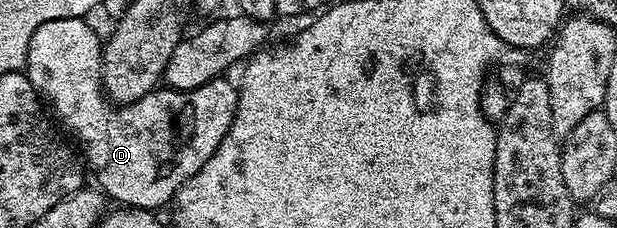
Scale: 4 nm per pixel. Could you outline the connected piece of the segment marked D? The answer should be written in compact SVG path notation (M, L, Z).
M57 18L56 21L46 21L43 25L40 25L40 28L36 29L36 32L32 35L32 40L29 41L28 57L26 58L26 66L24 68L25 74L32 81L32 85L38 91L39 96L48 102L49 108L51 105L67 129L80 141L87 159L85 159L85 162L88 167L90 165L96 177L97 182L95 181L95 184L101 189L102 193L111 200L116 199L120 202L117 204L130 209L157 210L159 209L158 207L164 206L169 199L171 202L177 196L178 190L206 164L208 157L212 157L212 153L216 153L220 141L224 141L224 137L228 133L236 113L238 87L235 84L230 84L229 78L219 77L191 91L155 89L145 94L140 101L127 104L113 104L106 98L105 91L102 88L102 48L104 45L101 37L99 39L97 33L86 22L88 21L85 18Z

